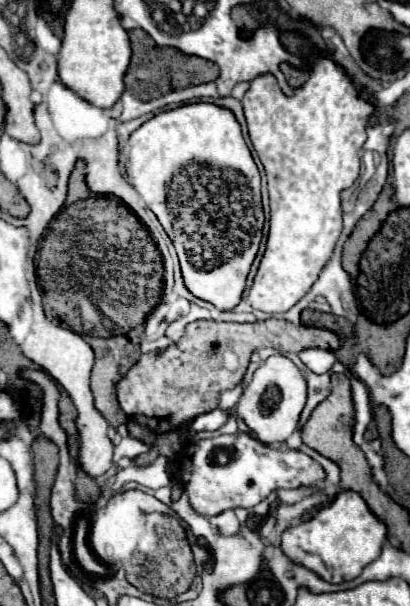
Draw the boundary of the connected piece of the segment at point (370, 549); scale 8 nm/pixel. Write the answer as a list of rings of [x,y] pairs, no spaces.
[[[341,491],[329,507],[319,509],[311,521],[289,527],[281,537],[283,551],[331,583],[355,579],[365,565],[379,557],[387,539],[387,525],[377,519],[363,497],[355,491]]]

